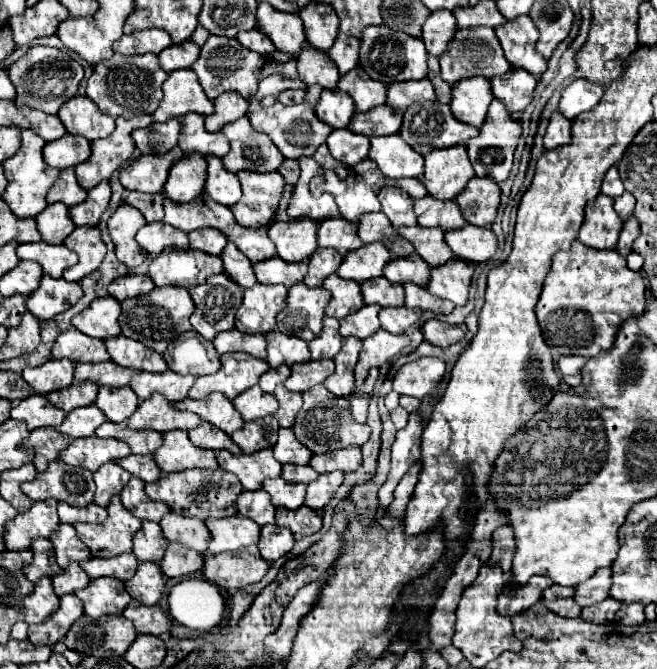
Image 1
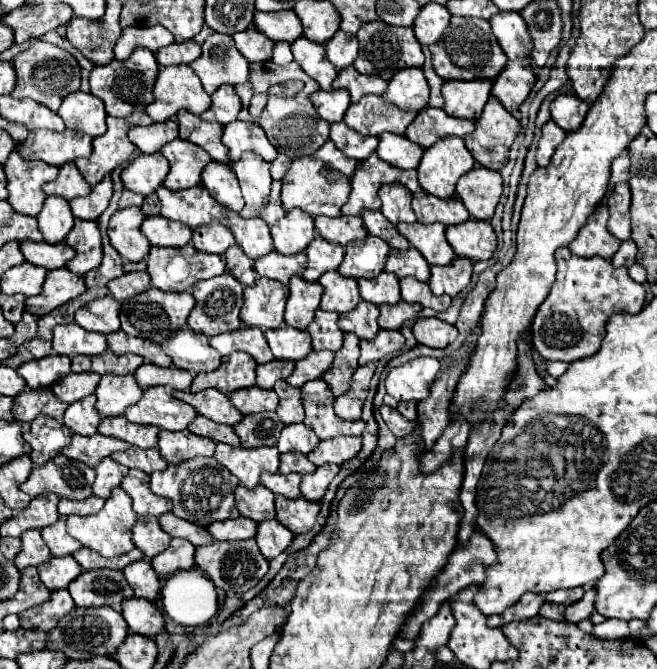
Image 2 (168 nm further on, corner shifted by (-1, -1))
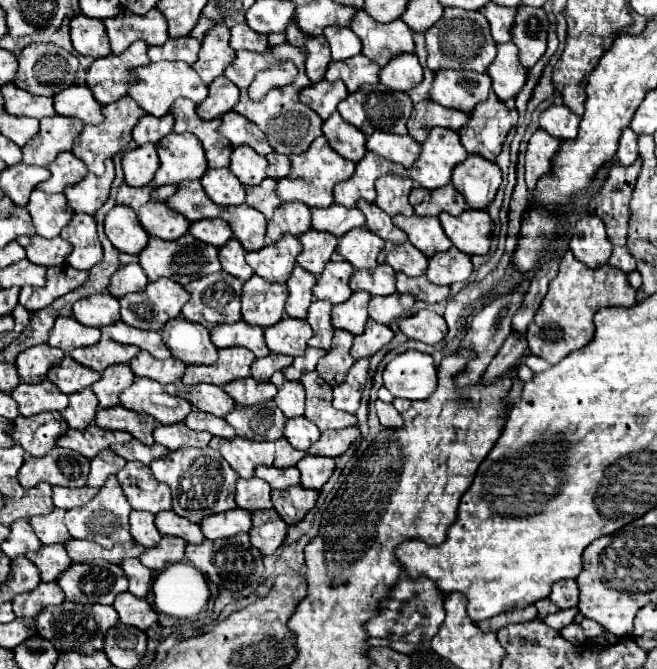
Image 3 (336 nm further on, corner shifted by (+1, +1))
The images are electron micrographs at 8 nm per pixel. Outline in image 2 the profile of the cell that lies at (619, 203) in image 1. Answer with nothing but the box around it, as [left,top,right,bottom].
[606,181,630,241]

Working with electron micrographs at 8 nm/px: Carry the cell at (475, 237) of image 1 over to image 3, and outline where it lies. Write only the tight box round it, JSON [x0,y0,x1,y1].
[440,209,494,255]

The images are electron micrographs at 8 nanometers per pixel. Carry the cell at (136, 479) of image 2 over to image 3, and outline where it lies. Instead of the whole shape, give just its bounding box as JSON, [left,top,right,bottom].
[118,461,172,515]

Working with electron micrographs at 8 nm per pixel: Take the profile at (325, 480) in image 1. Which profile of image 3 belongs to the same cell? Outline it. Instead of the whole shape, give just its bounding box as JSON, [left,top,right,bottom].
[296,455,334,491]

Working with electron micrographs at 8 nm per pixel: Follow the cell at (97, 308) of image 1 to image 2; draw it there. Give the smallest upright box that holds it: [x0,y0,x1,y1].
[76,295,120,335]

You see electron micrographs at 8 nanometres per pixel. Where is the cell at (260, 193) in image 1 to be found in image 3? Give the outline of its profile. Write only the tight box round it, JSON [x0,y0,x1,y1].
[230,145,268,187]

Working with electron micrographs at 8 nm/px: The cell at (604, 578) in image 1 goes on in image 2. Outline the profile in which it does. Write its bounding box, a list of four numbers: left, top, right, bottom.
[564,589,596,623]

